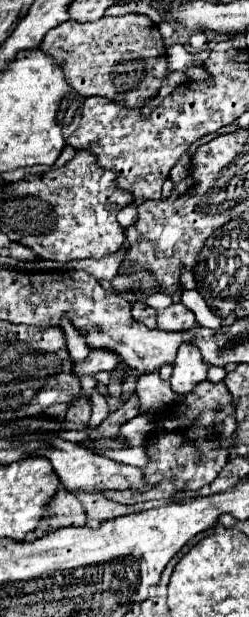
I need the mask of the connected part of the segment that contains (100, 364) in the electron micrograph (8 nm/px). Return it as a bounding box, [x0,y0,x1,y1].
[75,348,119,376]

